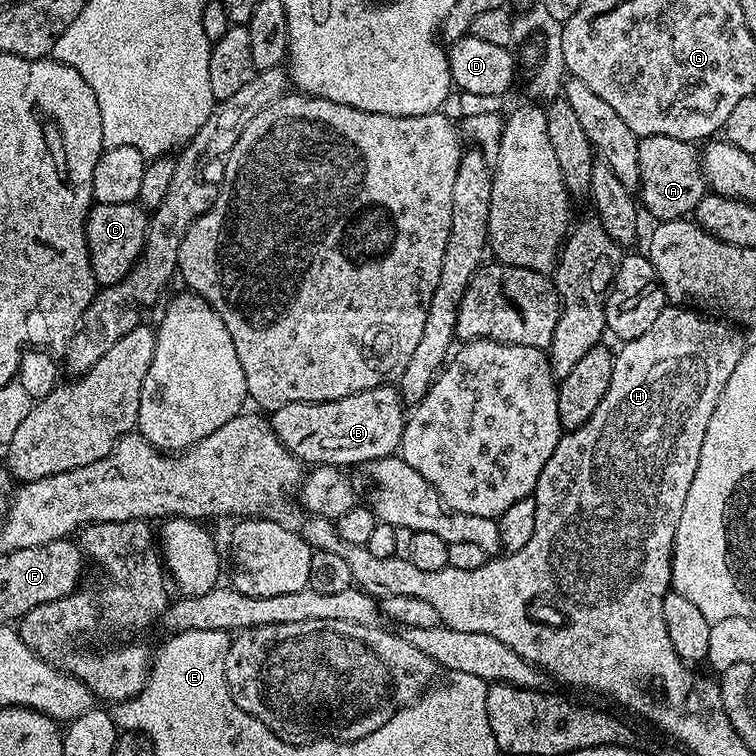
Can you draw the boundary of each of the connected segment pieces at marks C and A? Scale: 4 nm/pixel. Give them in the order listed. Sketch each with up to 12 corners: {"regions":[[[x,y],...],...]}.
{"regions":[[[93,203],[86,242],[97,285],[116,284],[144,252],[139,203]],[[642,136],[638,200],[683,220],[706,195],[695,143]]]}

